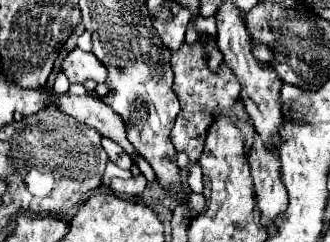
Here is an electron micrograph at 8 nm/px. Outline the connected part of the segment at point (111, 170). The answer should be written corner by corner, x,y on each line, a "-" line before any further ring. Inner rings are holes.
108,162
108,164
106,164
106,172
104,172
104,184
108,184
110,178
115,177
128,180
128,178
132,178
132,172
130,172
130,170
122,170
122,168
118,168
114,162

